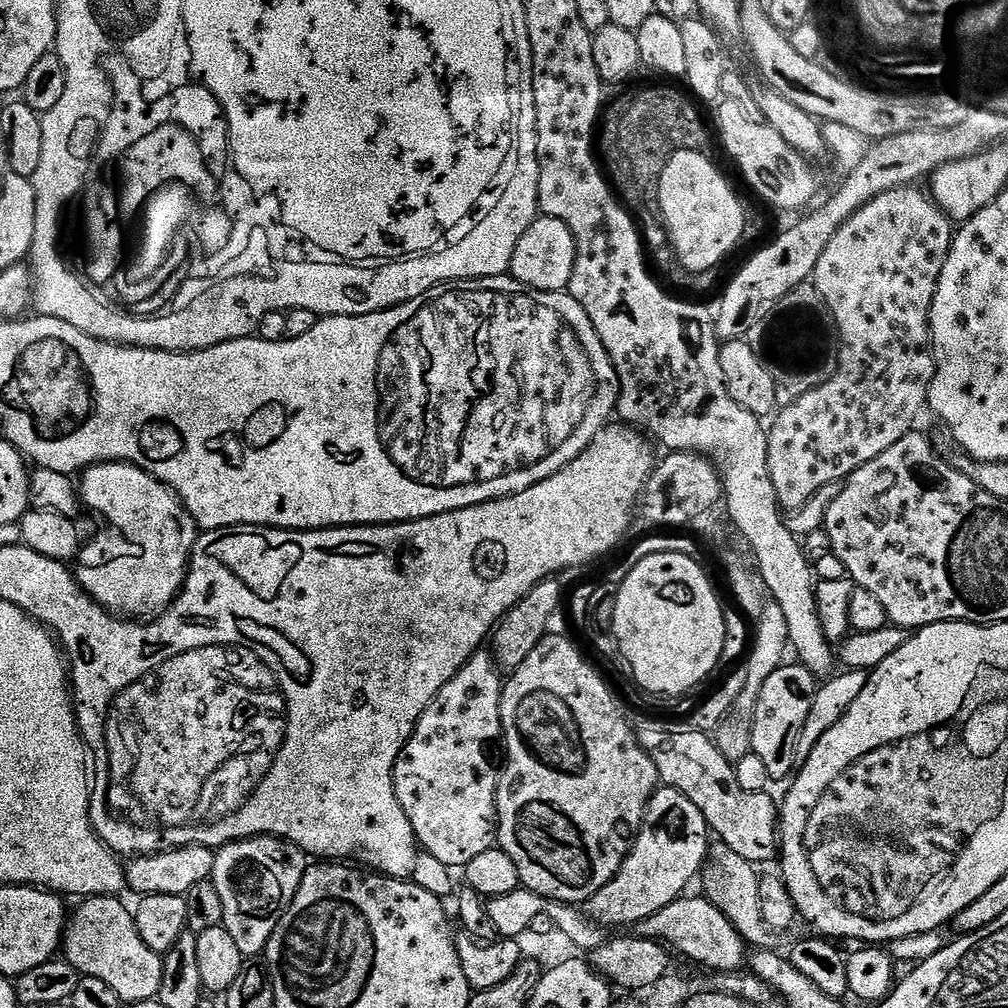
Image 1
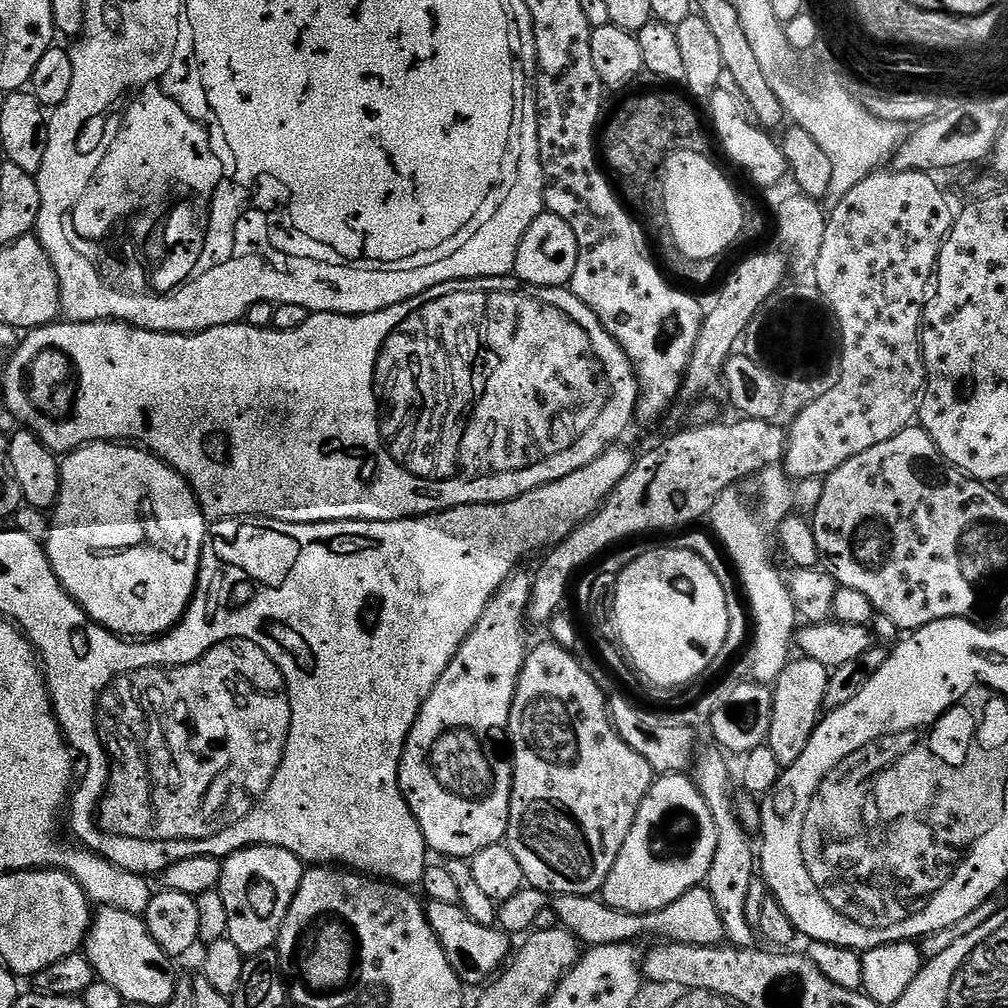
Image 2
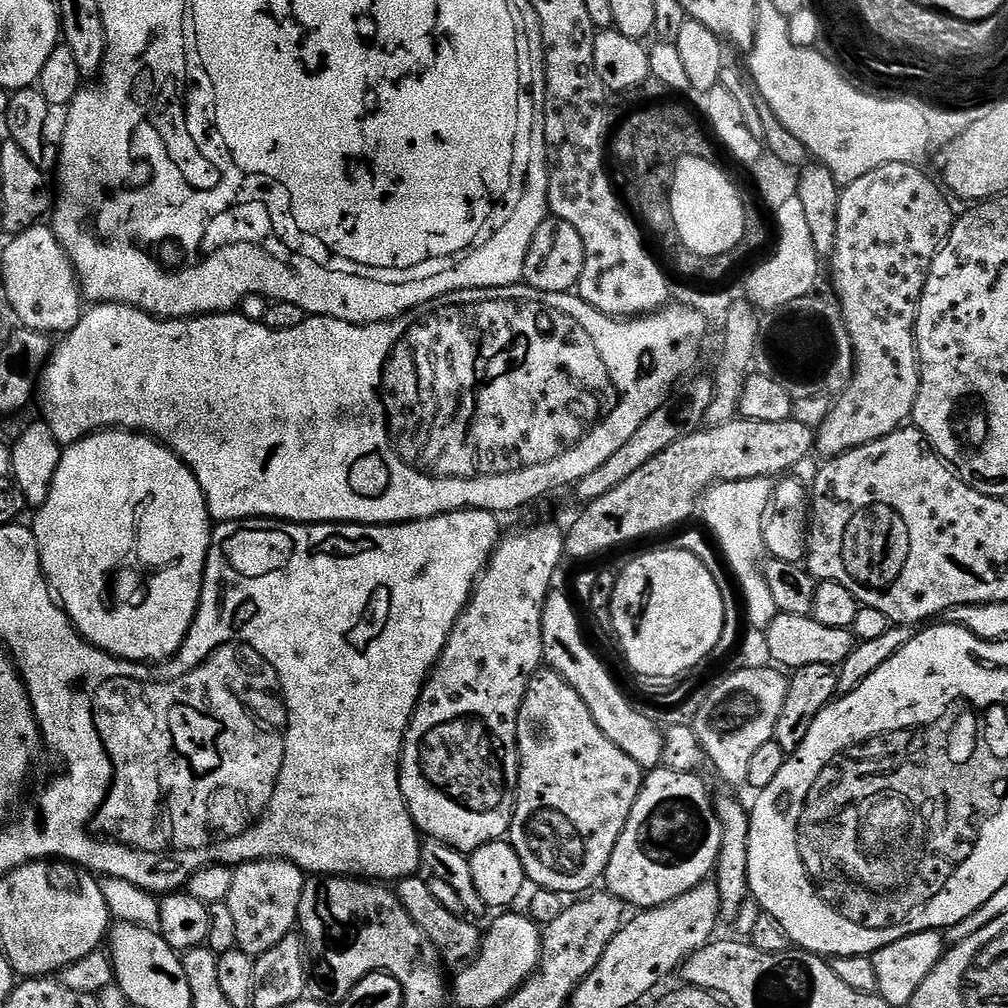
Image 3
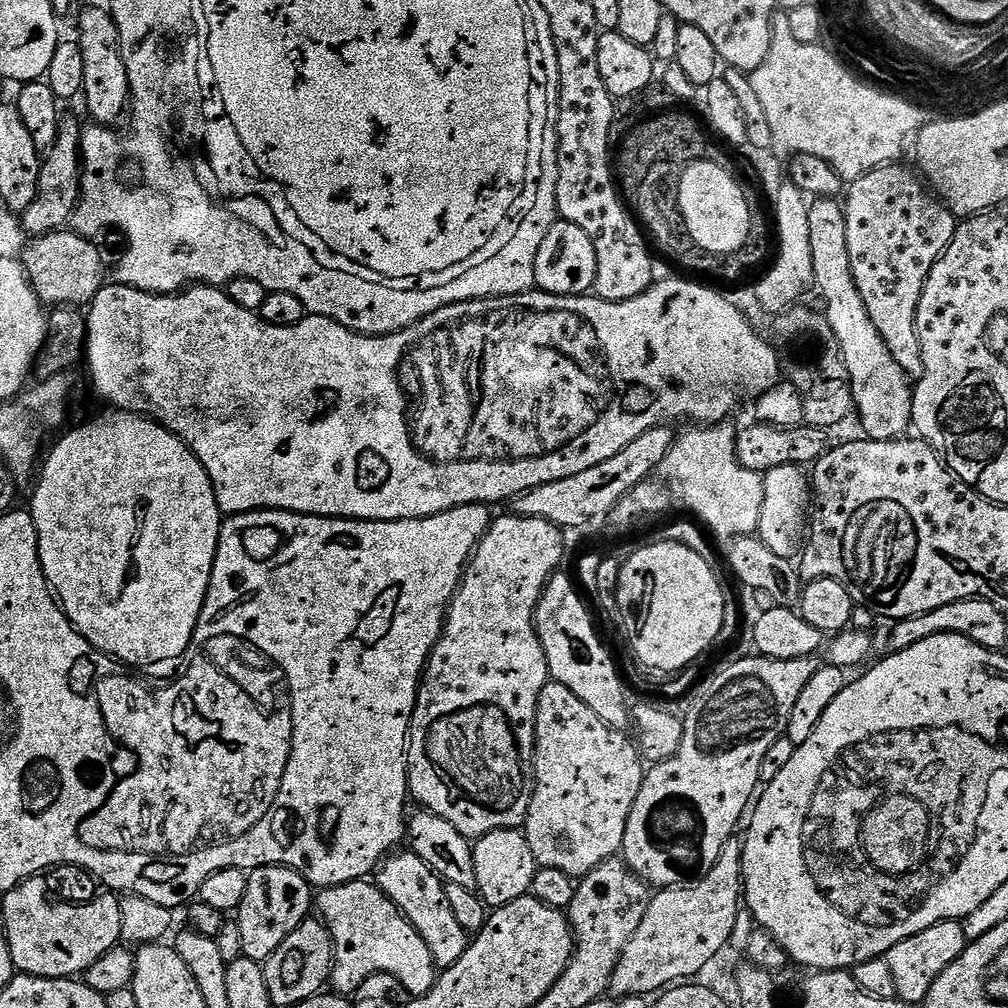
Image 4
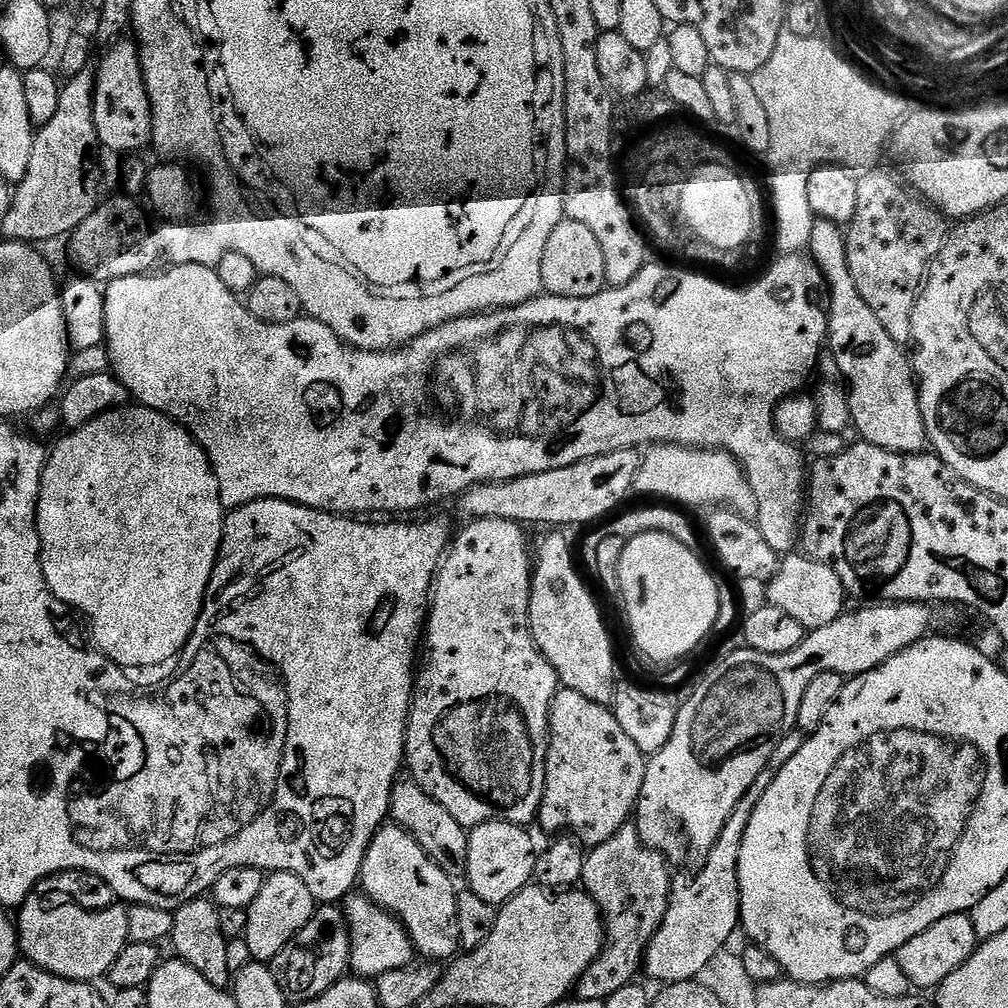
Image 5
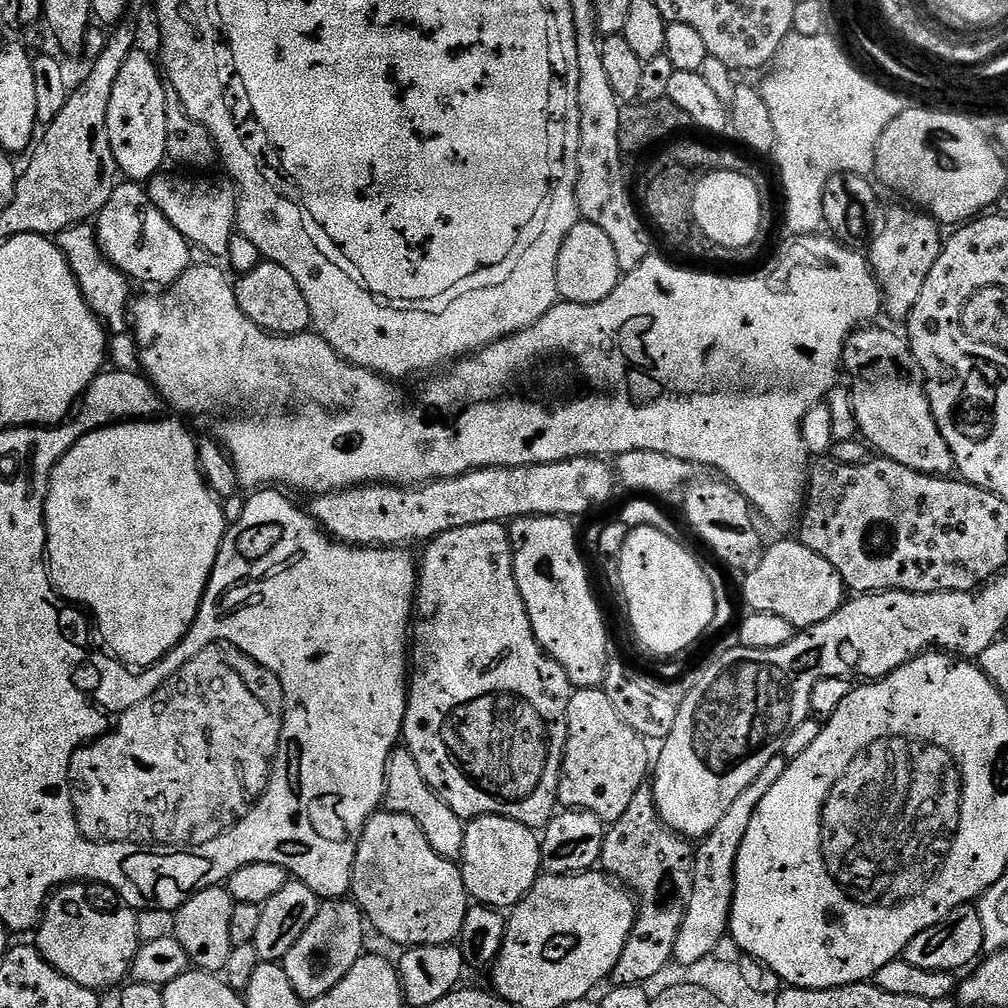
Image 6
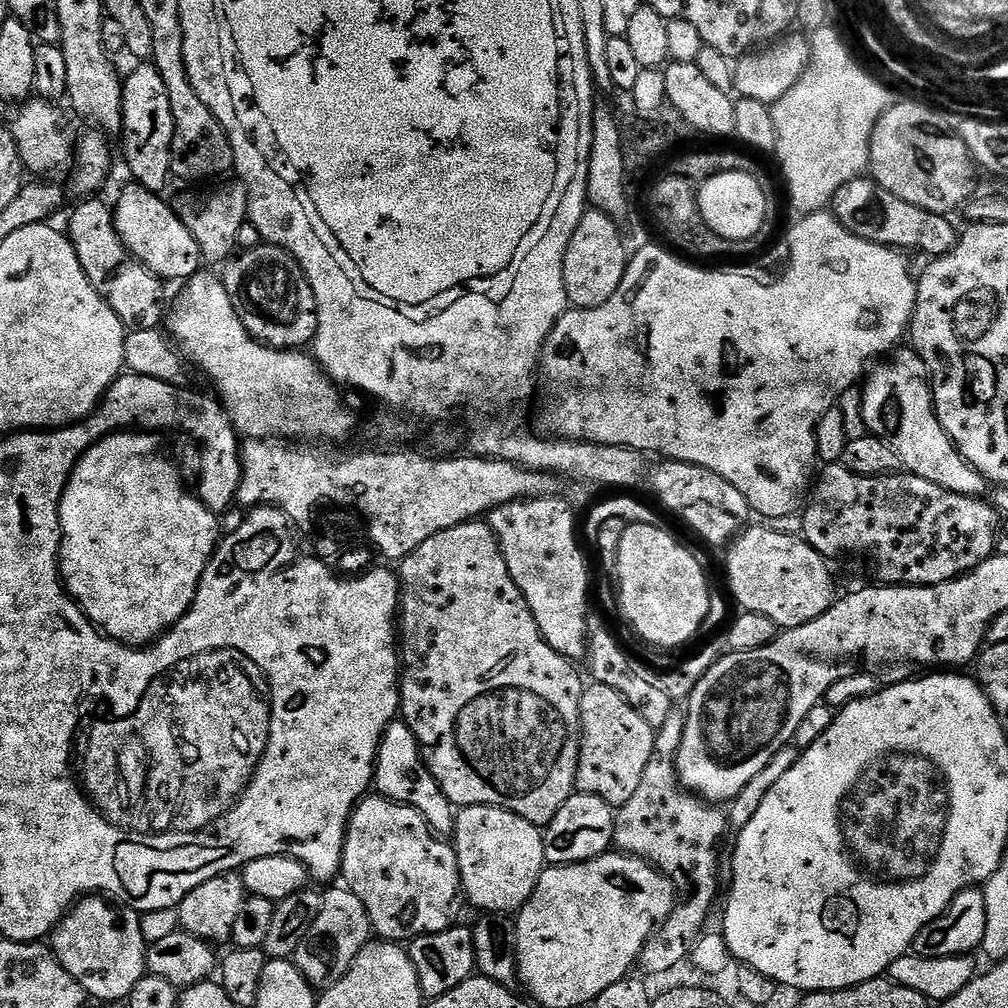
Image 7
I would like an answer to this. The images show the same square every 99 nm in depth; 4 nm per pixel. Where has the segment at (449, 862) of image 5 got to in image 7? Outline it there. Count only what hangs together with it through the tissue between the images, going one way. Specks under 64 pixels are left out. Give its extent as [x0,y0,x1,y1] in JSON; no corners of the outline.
[374,719,457,838]

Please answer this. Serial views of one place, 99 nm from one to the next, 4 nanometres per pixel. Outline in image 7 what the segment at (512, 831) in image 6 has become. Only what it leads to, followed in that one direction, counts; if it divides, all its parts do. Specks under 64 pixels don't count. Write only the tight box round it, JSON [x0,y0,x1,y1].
[454,806,546,914]

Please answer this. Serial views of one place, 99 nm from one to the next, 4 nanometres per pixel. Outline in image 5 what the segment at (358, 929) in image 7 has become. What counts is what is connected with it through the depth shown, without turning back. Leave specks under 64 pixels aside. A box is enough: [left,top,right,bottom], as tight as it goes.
[271,906,352,1006]

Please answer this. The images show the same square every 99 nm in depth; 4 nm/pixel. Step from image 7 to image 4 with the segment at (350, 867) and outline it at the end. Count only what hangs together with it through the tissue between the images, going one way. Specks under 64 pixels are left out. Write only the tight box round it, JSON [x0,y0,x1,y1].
[378,850,470,970]

